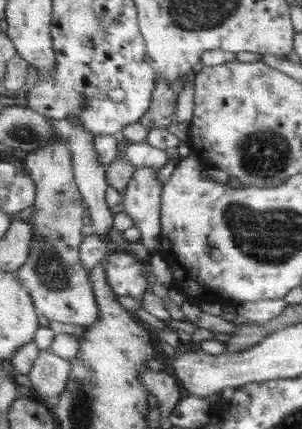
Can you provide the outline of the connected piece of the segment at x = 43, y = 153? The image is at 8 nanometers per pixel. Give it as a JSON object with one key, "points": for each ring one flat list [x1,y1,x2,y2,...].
{"points":[[54,143,29,152,25,157,24,166,37,184,37,199,34,214,30,217,30,222,35,226,33,248,30,249,29,260,19,268,18,280,33,298,34,308,38,310,38,314,44,316,46,320,84,328,92,327,94,323,98,323,98,301,94,296,91,272,81,258,81,245,85,238,82,236,84,228,82,220,87,208,75,180,73,156,64,143]]}

